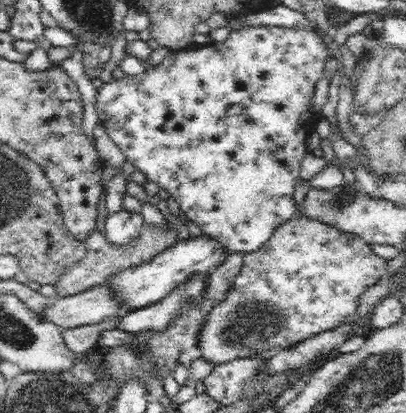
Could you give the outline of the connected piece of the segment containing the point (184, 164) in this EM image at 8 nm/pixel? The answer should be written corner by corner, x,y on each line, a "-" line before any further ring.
245,24
239,31
232,30
229,38
223,43
214,42
207,47
194,45
187,51
169,50
161,63
155,66
147,64
141,74
122,73
119,79
113,77
108,83
98,82
95,113
104,123
109,137
125,156
126,163
134,169
139,169
147,181
155,182
160,188
166,189
190,221
195,222
207,237
217,240
229,253
257,251
271,237
278,225
296,215
294,191
297,183
301,181
300,168
303,158
309,153
304,144
305,137
316,129
321,119
320,115
310,111
310,105
315,83
322,79
322,70
329,58
325,48
322,37
313,31

